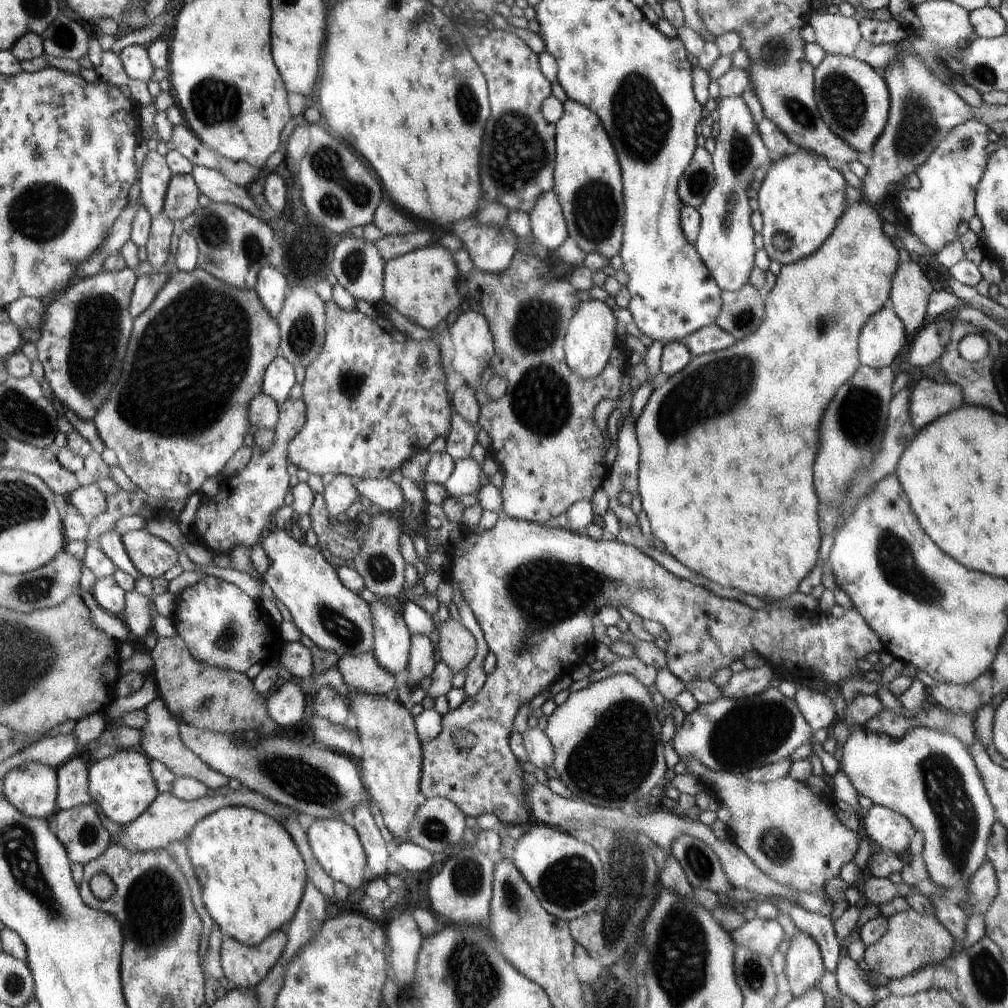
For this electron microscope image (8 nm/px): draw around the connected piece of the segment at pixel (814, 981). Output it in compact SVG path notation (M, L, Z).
M798 930L790 941L790 948L786 954L786 966L783 978L790 986L793 998L804 996L810 988L817 986L825 974L823 959L819 944L814 942L812 936Z

